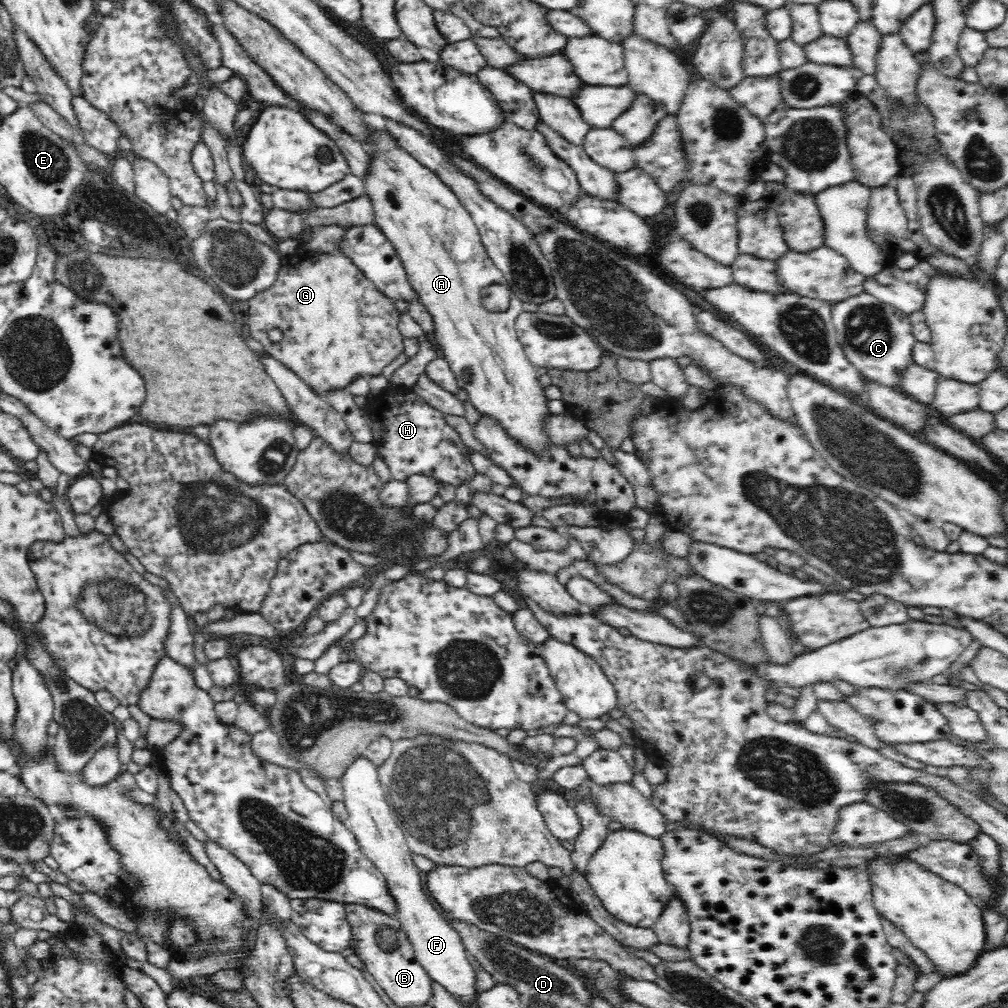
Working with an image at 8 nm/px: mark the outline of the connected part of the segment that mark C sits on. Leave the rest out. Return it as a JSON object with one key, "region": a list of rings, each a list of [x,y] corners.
{"region":[[[864,291],[834,304],[831,318],[846,358],[871,382],[898,392],[904,374],[915,364],[913,350],[917,340],[908,316]]]}

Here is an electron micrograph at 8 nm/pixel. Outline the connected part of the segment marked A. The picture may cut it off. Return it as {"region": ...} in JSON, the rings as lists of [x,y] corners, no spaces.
{"region":[[[372,129],[360,140],[367,151],[366,172],[362,180],[362,196],[370,203],[373,223],[394,246],[408,273],[410,283],[436,323],[436,340],[456,373],[459,388],[468,392],[468,398],[480,413],[498,417],[512,436],[538,450],[538,446],[550,442],[540,430],[539,418],[548,410],[544,387],[536,374],[537,368],[525,357],[515,331],[515,323],[523,312],[522,303],[514,292],[510,293],[507,312],[496,314],[486,311],[480,302],[480,289],[491,284],[506,284],[506,279],[495,267],[481,240],[470,212],[465,208],[456,191],[436,171],[422,165],[388,129]]]}

